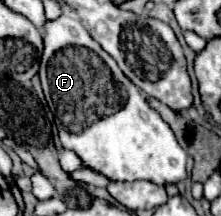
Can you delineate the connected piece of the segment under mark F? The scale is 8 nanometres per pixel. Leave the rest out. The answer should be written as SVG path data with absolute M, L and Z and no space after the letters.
M60 16L44 24L44 54L40 60L40 82L46 102L54 114L60 142L74 150L82 162L110 180L150 180L156 184L178 184L186 178L186 152L180 148L172 128L148 104L146 96L122 74L118 64L88 34L74 16Z

